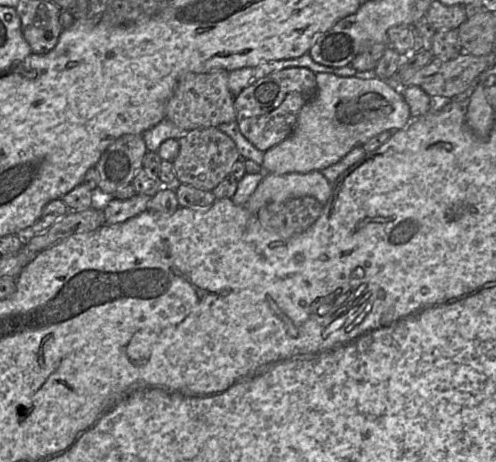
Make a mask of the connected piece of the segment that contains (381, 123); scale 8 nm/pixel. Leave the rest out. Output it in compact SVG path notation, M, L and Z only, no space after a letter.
M317 73L316 83L317 93L299 111L293 132L284 141L264 152L264 173L282 175L323 170L340 161L353 148L363 146L376 135L384 131L403 129L412 122L409 106L401 94L402 87L393 88L373 73L358 73L355 77Z

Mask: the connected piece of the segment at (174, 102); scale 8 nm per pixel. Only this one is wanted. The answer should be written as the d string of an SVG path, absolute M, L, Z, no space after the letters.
M216 70L210 73L184 75L166 103L165 119L185 132L218 127L220 124L236 121L235 97L228 87L229 73L226 70Z

